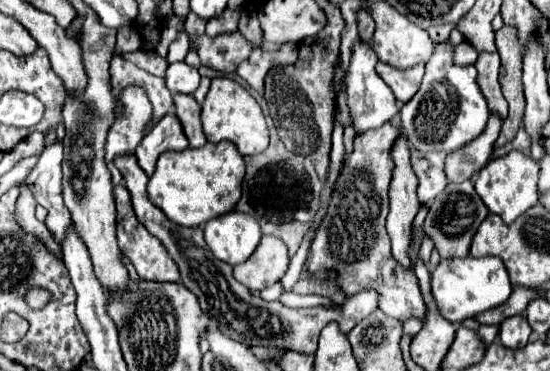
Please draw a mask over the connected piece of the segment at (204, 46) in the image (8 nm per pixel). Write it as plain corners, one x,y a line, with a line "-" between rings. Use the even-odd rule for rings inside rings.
239,32
219,34
217,38
203,34
199,38
193,38
193,42
199,46
197,52
201,64
221,72
235,72
237,66
251,54
251,44

